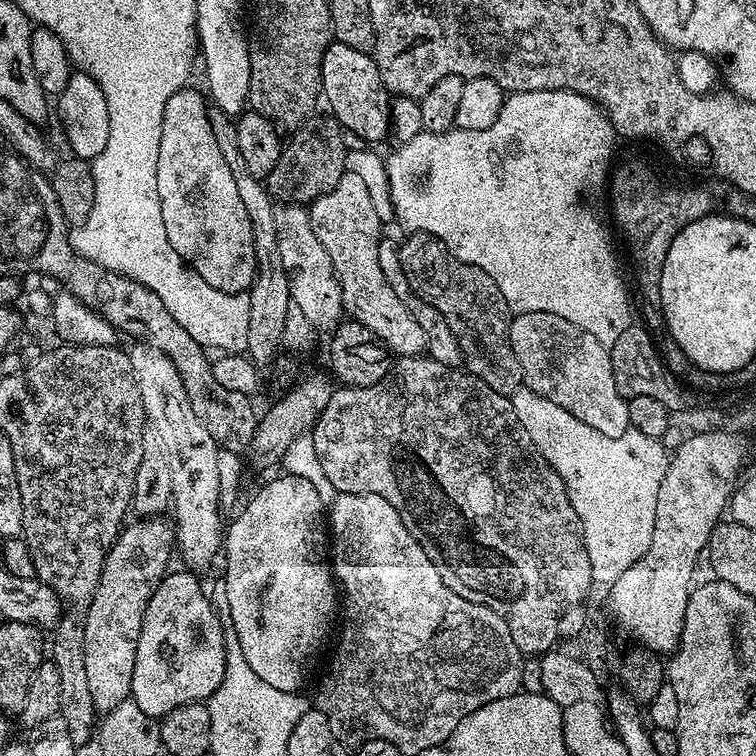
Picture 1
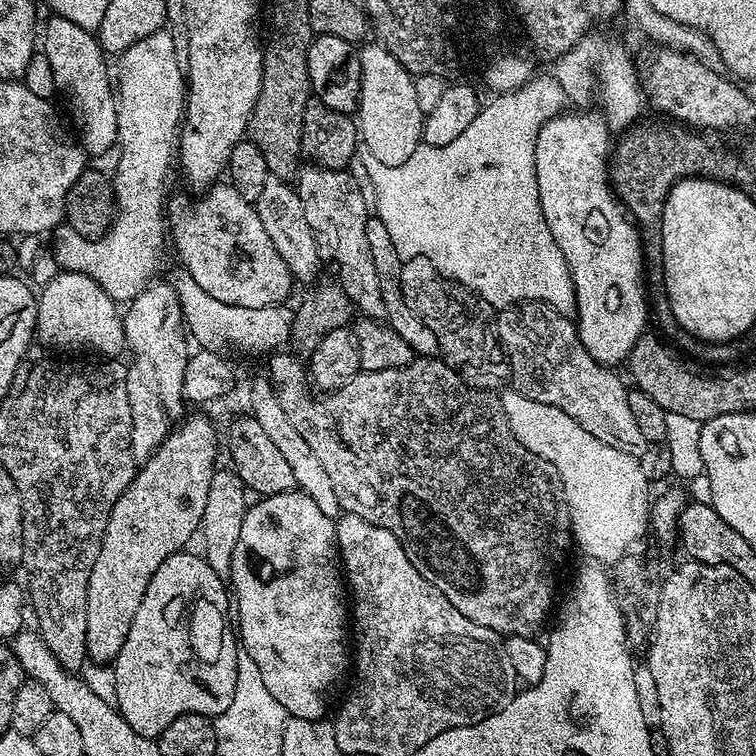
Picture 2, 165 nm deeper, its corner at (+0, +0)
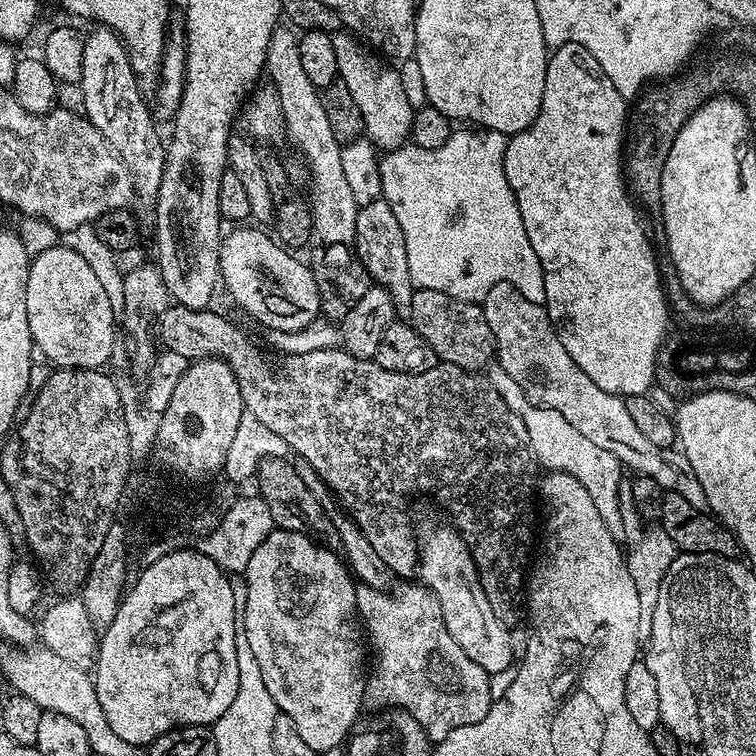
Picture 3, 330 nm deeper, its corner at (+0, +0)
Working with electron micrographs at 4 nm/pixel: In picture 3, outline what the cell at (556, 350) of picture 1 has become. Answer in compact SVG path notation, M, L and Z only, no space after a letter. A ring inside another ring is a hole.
M498 282L490 294L482 301L486 314L486 322L496 339L495 359L518 386L522 386L522 394L530 402L542 408L552 408L560 412L582 434L582 438L590 438L602 450L610 450L614 458L618 458L625 469L633 468L637 476L645 475L654 478L664 492L682 494L686 502L695 508L708 508L706 494L702 490L702 482L698 482L698 474L694 474L690 462L683 451L675 447L663 448L654 446L638 430L634 417L626 410L626 399L615 396L602 386L597 386L566 354L566 346L558 338L554 326L548 317L548 309L544 304L530 302L530 298L522 298L522 294L510 282Z

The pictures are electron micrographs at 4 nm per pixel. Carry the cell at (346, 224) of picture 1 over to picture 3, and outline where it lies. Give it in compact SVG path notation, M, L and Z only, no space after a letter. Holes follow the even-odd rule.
M277 26L274 34L270 34L270 46L266 54L266 76L269 76L271 83L276 89L278 98L282 102L282 114L284 115L284 126L287 139L292 139L297 150L304 155L304 160L308 163L308 172L312 175L312 200L310 196L310 209L312 211L312 230L317 237L321 236L325 245L347 244L349 246L356 243L356 210L357 204L354 202L354 194L350 191L350 185L346 183L346 174L342 174L342 156L340 149L341 141L334 138L334 130L330 130L330 121L326 119L326 110L322 106L321 89L306 78L306 70L302 67L302 62L298 58L298 42L300 36L291 27Z

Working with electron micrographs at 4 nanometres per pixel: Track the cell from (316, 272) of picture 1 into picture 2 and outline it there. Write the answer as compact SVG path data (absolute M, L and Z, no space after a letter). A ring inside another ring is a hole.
M268 179L262 194L254 202L259 218L262 220L263 229L267 237L274 242L278 257L289 268L289 273L297 285L311 285L320 272L322 253L316 244L314 234L310 230L310 222L306 222L306 210L302 206L299 191L287 180Z

